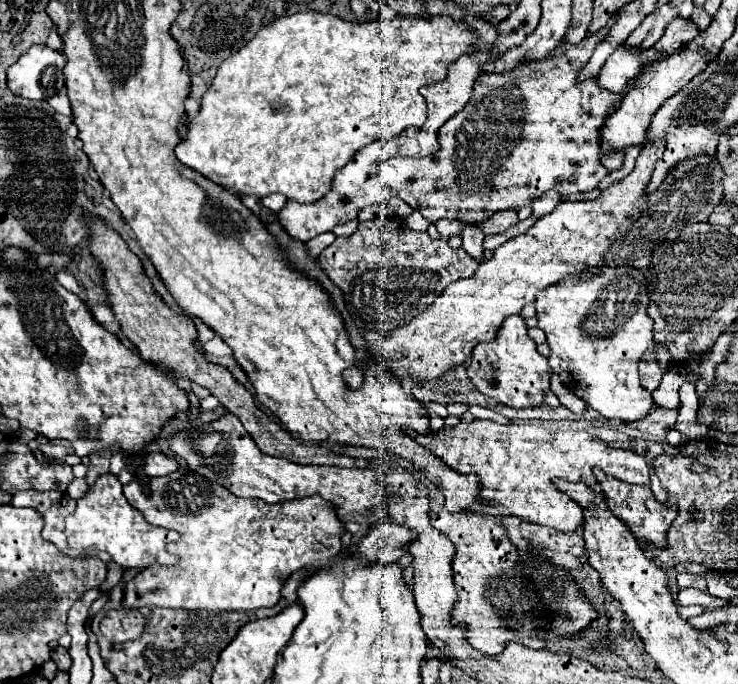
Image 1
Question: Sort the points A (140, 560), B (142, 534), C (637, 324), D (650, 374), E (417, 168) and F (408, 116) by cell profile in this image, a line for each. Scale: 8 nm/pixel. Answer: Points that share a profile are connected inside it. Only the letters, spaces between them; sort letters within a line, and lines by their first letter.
A B
C
D
E
F

